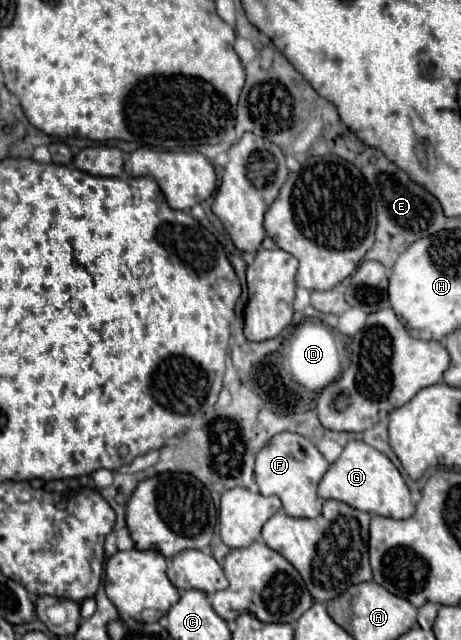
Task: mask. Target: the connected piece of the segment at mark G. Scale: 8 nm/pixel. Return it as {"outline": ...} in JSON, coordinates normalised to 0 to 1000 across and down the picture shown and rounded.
{"outline":[[[757,691],[744,700],[744,709],[714,728],[705,744],[692,753],[692,775],[701,781],[735,781],[770,797],[796,800],[796,803],[822,803],[839,809],[892,809],[900,788],[892,781],[887,763],[870,744],[870,738],[857,731],[857,725],[826,706],[818,706],[809,697],[792,691]]]}

